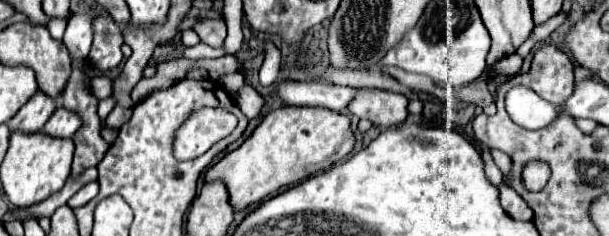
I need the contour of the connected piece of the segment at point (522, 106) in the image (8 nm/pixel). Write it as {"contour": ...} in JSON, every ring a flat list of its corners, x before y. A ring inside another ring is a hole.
{"contour":[[516,85,506,93,506,111,512,121,526,129,542,129,560,113,560,109,524,85]]}

